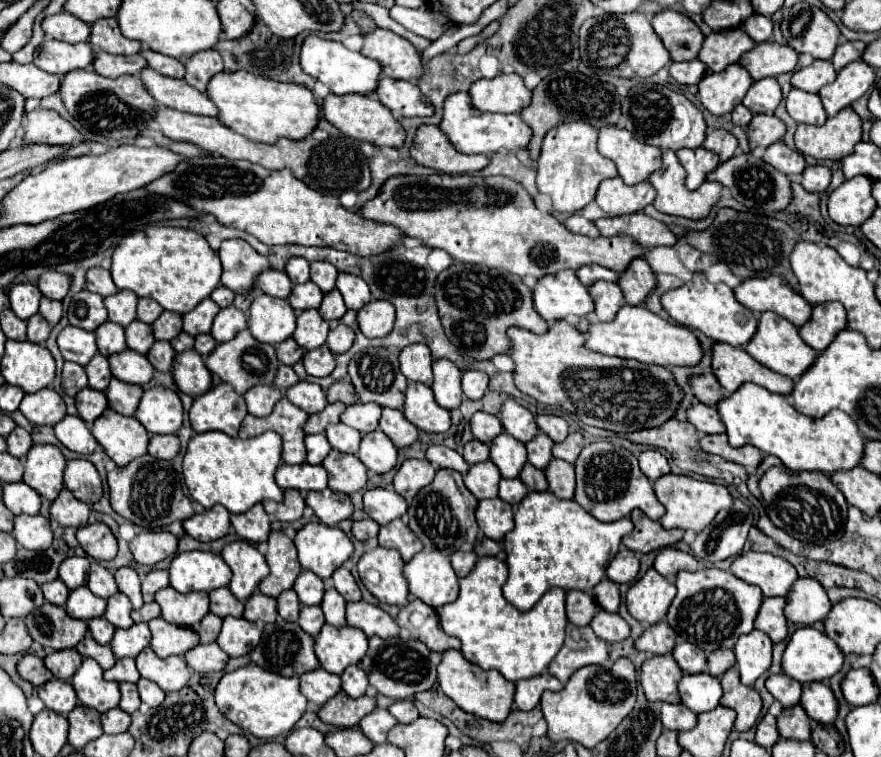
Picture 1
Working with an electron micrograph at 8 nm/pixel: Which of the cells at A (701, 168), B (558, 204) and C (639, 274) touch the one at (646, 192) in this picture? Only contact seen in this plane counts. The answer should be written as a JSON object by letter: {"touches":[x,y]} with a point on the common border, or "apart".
{"A":"apart","B":{"touches":[602,181]},"C":"apart"}

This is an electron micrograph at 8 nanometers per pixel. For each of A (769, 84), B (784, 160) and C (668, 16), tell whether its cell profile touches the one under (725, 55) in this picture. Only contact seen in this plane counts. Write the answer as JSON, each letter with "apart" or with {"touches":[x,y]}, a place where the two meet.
{"A":"apart","B":"apart","C":{"touches":[701,47]}}

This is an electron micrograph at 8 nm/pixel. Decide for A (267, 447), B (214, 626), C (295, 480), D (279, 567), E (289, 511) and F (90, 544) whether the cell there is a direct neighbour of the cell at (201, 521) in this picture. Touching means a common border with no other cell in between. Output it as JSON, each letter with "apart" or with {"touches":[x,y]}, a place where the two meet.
{"A":{"touches":[221,505]},"B":"apart","C":"apart","D":"apart","E":"apart","F":"apart"}

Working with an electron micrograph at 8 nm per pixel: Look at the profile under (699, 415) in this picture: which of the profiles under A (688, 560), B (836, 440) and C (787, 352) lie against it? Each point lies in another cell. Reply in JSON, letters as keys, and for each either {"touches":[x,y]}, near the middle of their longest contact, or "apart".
{"A":"apart","B":{"touches":[720,419]},"C":"apart"}

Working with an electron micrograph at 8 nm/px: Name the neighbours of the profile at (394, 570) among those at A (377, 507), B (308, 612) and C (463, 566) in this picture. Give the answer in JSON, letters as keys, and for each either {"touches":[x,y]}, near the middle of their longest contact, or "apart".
{"A":"apart","B":"apart","C":"apart"}

